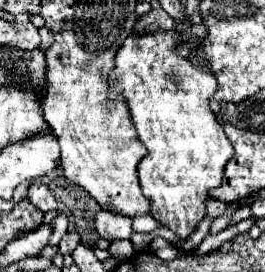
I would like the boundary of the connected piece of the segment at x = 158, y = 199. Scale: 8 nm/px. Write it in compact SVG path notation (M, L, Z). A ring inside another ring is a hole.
M151 33L151 35L135 35L127 37L119 55L115 57L115 67L111 71L111 91L121 93L139 141L147 147L147 155L138 164L139 185L143 195L151 201L151 215L161 225L169 227L177 237L189 239L189 235L197 229L197 225L205 219L205 203L209 199L209 191L221 185L223 171L227 161L231 159L233 145L227 139L223 125L219 125L215 113L211 111L211 99L217 91L217 81L211 77L209 69L197 69L191 63L191 57L183 59L177 55L177 43L181 35L171 33Z

